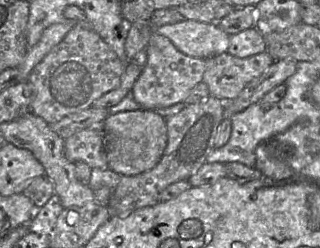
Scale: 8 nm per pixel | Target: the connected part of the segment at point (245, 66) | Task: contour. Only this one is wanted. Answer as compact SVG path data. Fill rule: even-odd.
M266 51L247 58L226 52L206 59L202 82L208 86L210 96L223 102L235 99L247 84L275 62Z

